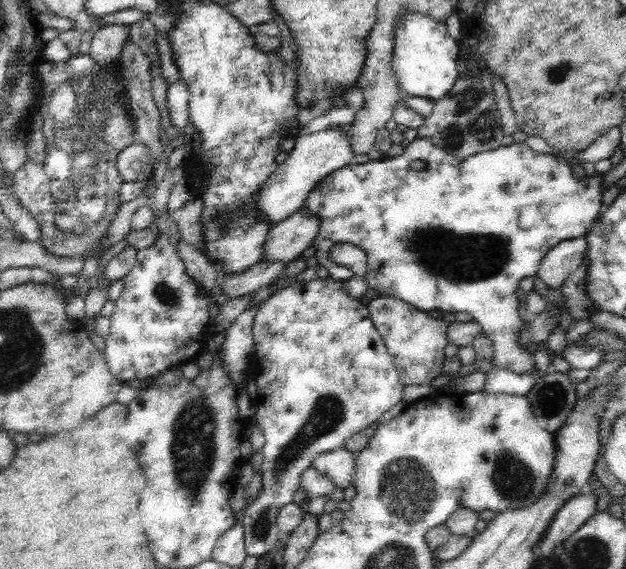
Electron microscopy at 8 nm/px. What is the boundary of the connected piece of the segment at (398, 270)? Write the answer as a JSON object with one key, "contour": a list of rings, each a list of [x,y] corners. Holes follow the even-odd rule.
{"contour":[[[420,138],[405,144],[404,153],[399,156],[389,157],[384,156],[380,159],[372,159],[366,163],[348,164],[342,166],[340,170],[334,170],[332,174],[323,178],[320,182],[322,186],[332,186],[330,192],[320,189],[320,184],[308,194],[305,200],[305,206],[310,213],[318,217],[319,232],[312,242],[315,247],[315,255],[318,259],[318,264],[324,266],[328,270],[328,274],[333,279],[344,281],[352,278],[353,272],[350,269],[342,268],[335,264],[330,259],[330,248],[334,244],[353,244],[358,246],[367,254],[367,271],[366,281],[370,288],[378,290],[382,296],[390,296],[407,302],[410,306],[424,311],[444,310],[448,318],[452,318],[457,312],[466,312],[470,314],[474,321],[480,323],[482,332],[487,335],[493,342],[493,364],[498,368],[511,370],[516,374],[524,374],[524,372],[538,372],[535,355],[532,355],[522,343],[520,343],[520,335],[518,330],[522,329],[524,320],[520,319],[518,306],[520,300],[516,294],[519,288],[519,282],[523,278],[528,278],[536,275],[540,262],[543,260],[546,253],[559,242],[585,236],[594,226],[594,222],[604,209],[602,205],[602,194],[604,194],[604,174],[596,173],[593,176],[583,177],[581,180],[574,178],[572,175],[572,166],[566,161],[560,161],[554,155],[540,154],[538,151],[532,150],[524,141],[514,142],[508,146],[500,145],[494,150],[485,150],[477,152],[468,158],[460,160],[454,155],[448,154],[444,148],[433,145],[429,138]],[[413,160],[424,160],[426,165],[422,170],[413,170],[410,167]]]}

